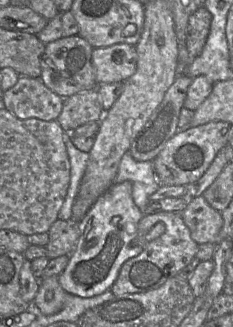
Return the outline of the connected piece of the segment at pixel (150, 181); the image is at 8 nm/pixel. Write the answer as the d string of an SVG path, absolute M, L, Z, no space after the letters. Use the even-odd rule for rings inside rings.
M130 151L126 152L120 162L115 179L116 183L130 181L132 183L132 197L137 207L145 212L151 202L150 197L161 186L154 172L153 161L137 161Z

